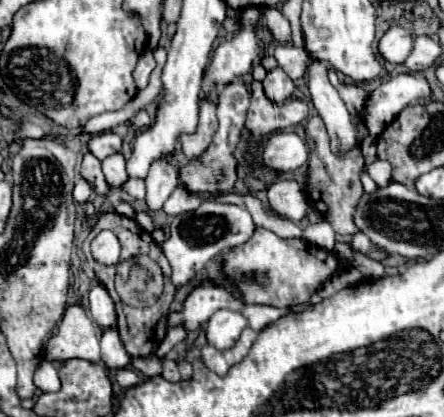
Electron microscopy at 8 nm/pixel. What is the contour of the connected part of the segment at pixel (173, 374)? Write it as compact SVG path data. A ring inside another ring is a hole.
M163 360L163 374L161 374L167 382L179 382L181 376L179 376L179 370L177 370L177 364L173 360Z

